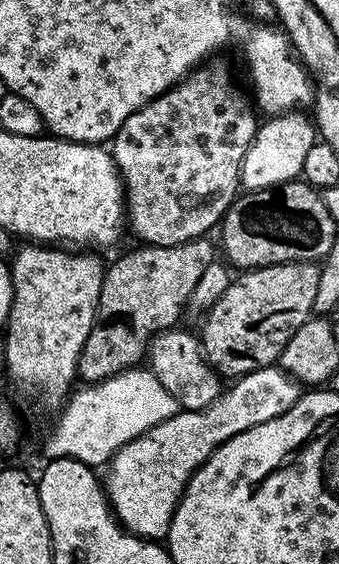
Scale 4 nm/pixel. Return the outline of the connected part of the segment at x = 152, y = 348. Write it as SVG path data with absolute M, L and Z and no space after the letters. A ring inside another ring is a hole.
M180 329L161 330L159 334L155 334L148 343L146 362L152 373L158 376L158 384L162 384L162 388L166 388L170 396L174 396L181 410L201 410L214 404L214 400L220 395L222 378L204 357L197 335L187 334Z

